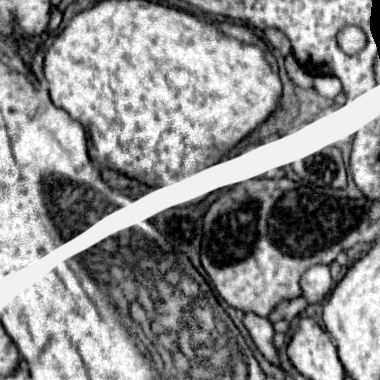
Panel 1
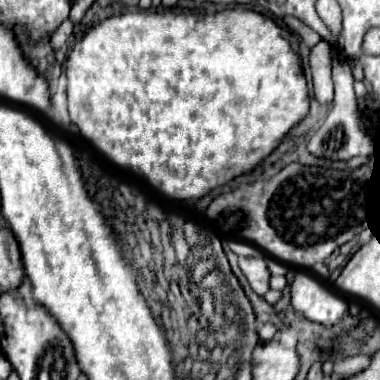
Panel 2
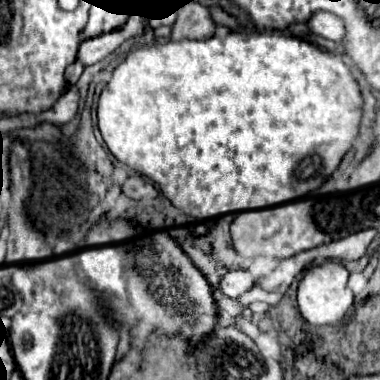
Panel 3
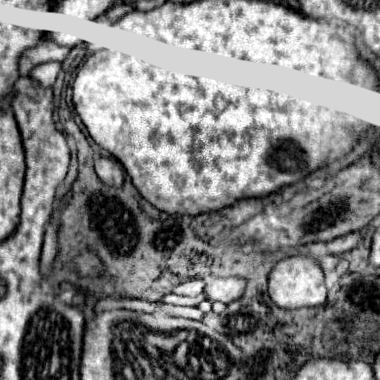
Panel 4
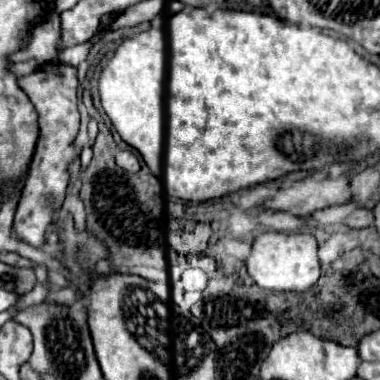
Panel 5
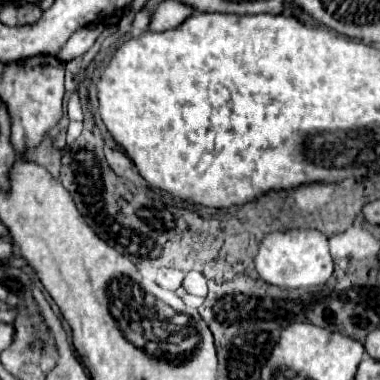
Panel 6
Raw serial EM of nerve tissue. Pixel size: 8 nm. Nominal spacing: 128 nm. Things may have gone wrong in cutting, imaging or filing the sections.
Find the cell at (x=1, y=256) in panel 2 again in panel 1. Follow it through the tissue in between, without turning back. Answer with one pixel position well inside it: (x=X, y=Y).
(x=3, y=356)

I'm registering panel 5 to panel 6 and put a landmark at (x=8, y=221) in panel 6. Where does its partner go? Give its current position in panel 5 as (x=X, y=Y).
(x=14, y=221)

